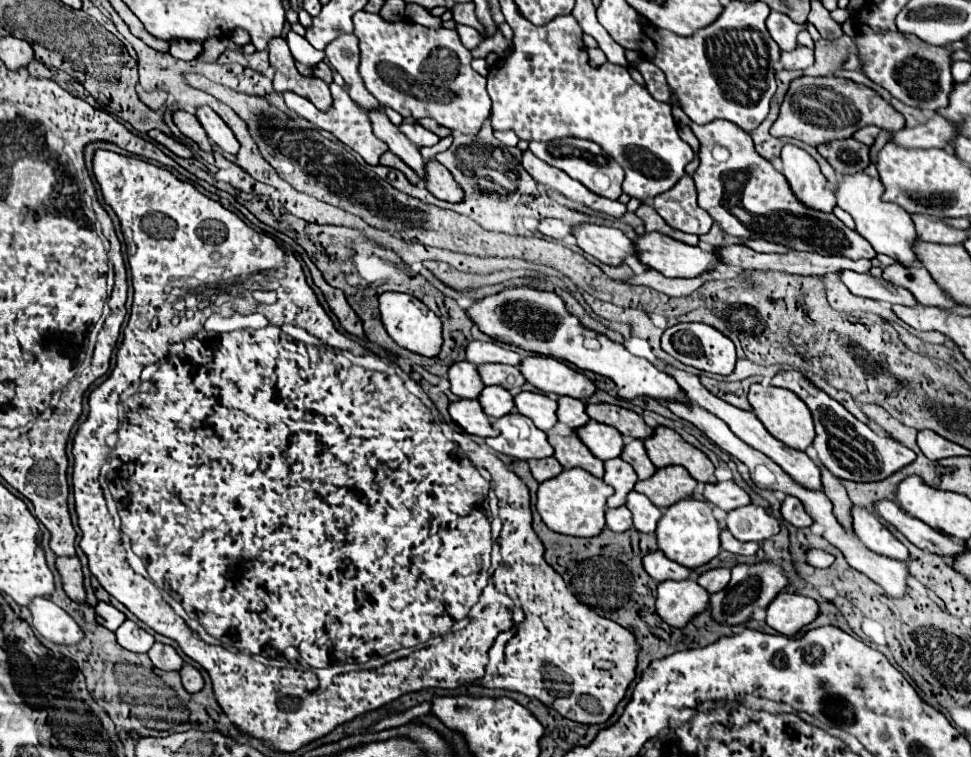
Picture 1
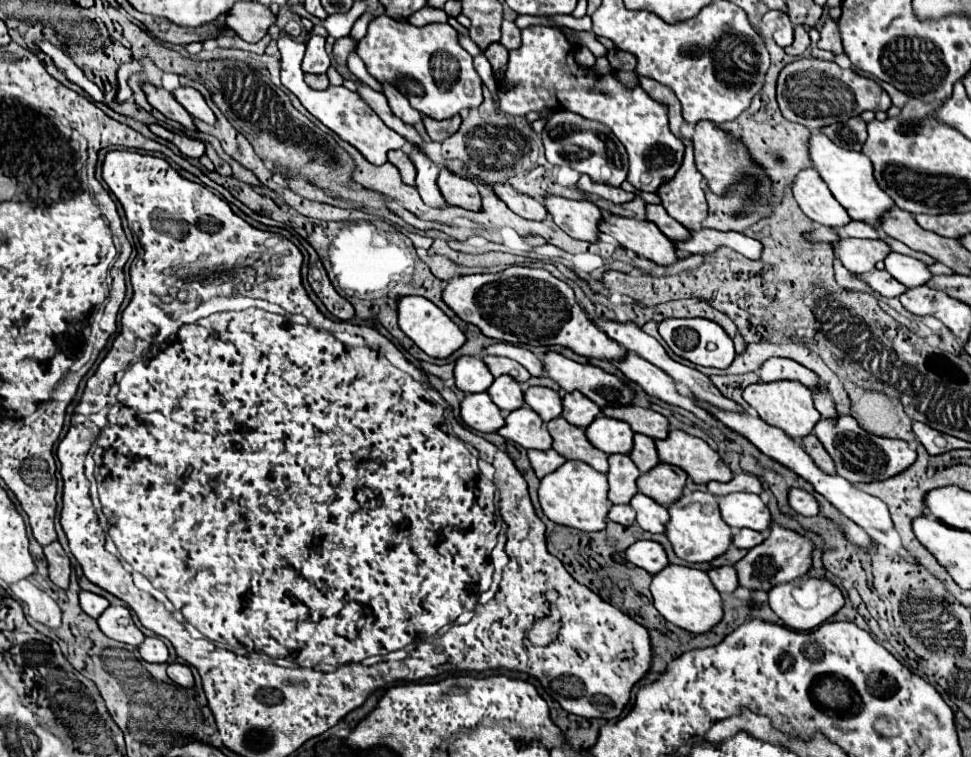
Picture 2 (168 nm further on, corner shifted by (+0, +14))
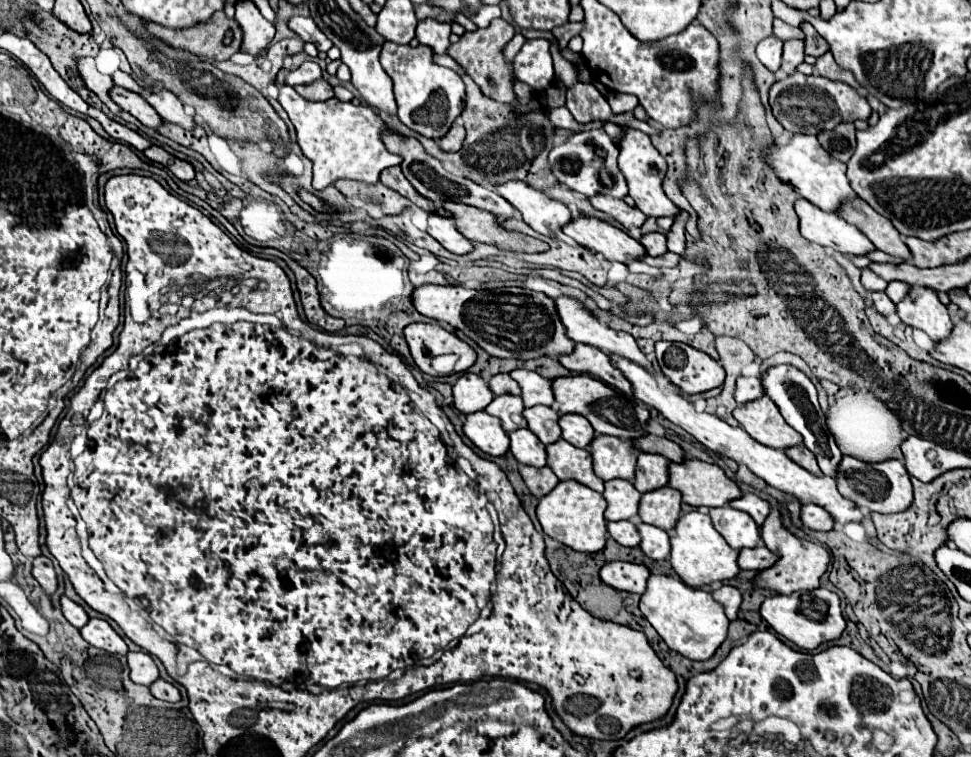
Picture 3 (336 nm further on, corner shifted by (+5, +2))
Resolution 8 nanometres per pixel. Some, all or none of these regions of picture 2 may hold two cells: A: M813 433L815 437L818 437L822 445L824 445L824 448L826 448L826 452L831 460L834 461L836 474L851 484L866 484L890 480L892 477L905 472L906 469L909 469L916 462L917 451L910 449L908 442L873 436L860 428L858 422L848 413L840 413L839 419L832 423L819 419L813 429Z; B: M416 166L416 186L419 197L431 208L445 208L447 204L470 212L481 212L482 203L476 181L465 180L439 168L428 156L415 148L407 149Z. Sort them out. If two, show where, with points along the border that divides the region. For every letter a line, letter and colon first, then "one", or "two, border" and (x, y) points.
A: one
B: two, border (441, 168), (436, 184), (447, 203)

